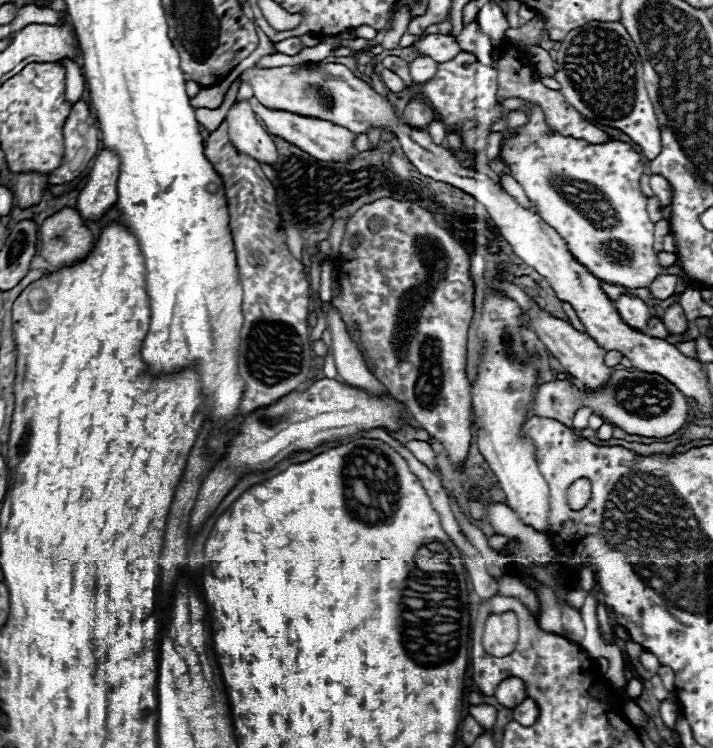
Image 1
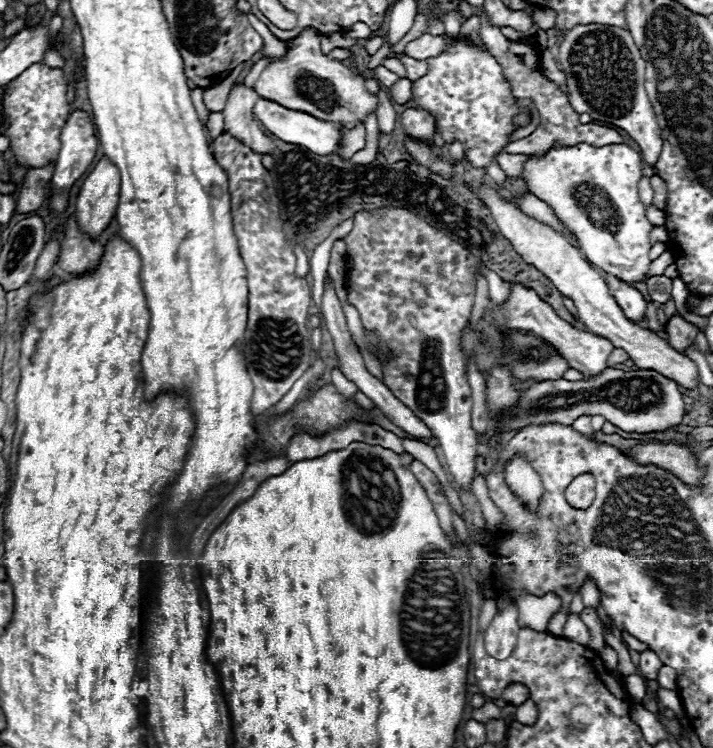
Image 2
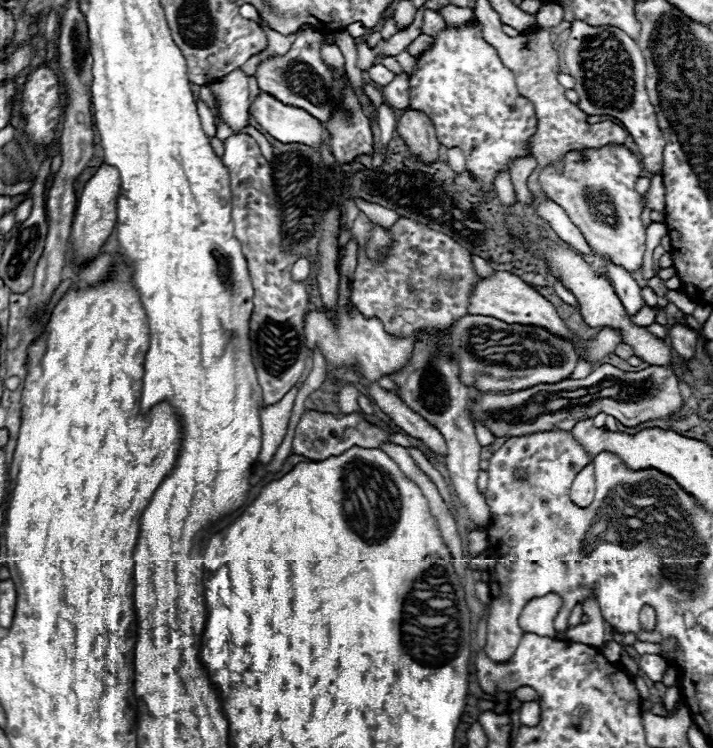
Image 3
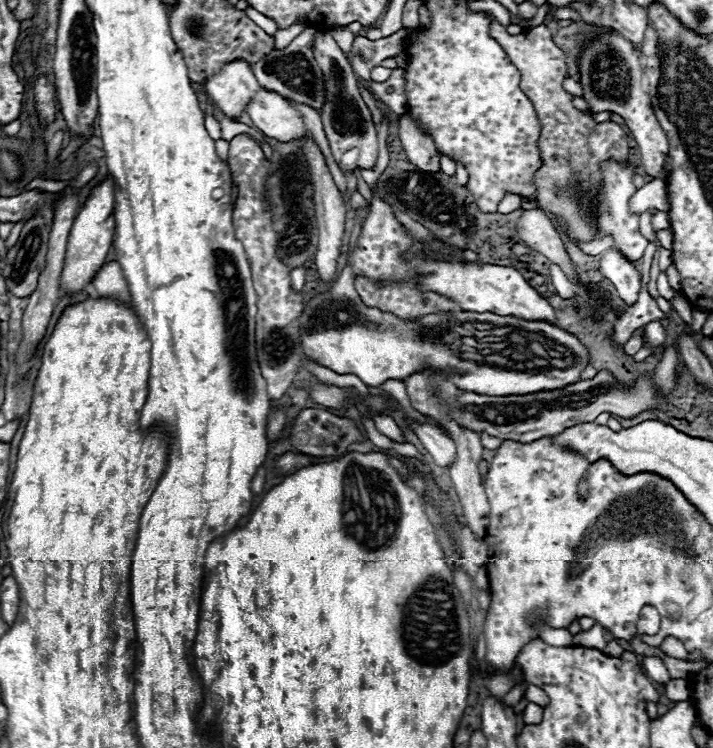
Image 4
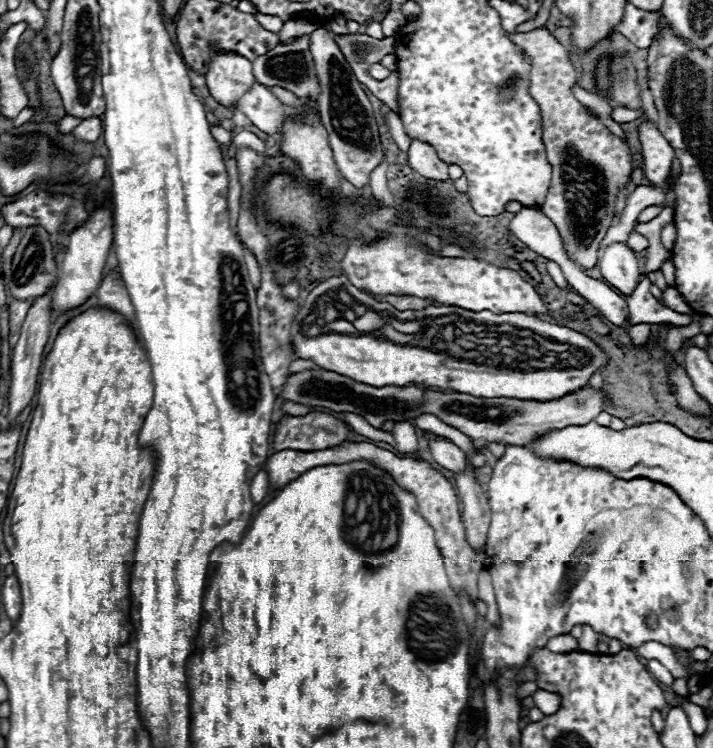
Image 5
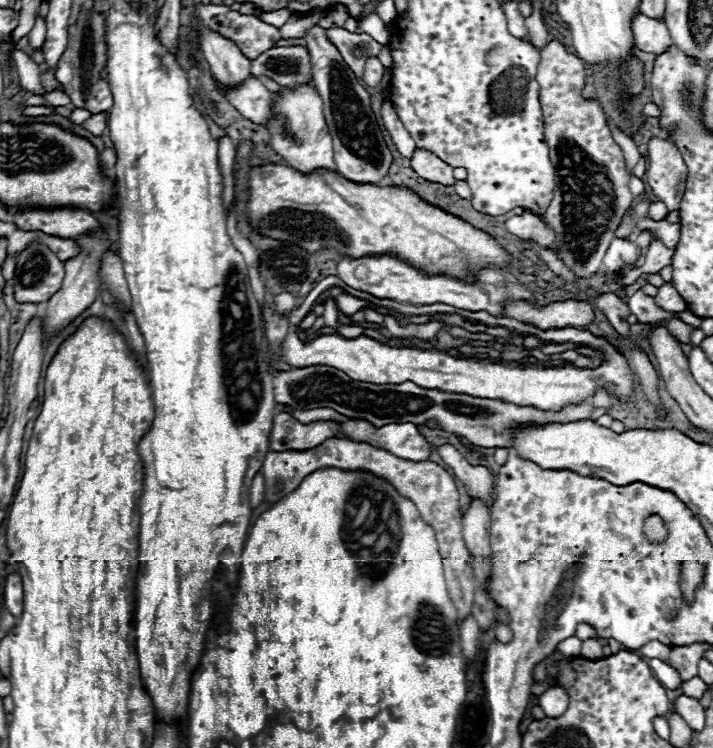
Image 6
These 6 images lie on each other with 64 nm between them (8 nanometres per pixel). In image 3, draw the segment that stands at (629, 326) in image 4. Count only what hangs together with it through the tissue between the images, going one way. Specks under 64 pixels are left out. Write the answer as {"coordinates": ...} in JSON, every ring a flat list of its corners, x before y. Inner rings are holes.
{"coordinates":[[644,302,644,306,634,314,634,316,628,316,630,318,630,322,634,322,634,324,640,324,640,326,650,326,654,320,656,320,656,308,650,308,646,302],[604,328,598,336,596,336,596,342,588,348,588,358,590,360,600,360,604,358,606,354,614,352,616,346,622,342,622,334,614,328]]}

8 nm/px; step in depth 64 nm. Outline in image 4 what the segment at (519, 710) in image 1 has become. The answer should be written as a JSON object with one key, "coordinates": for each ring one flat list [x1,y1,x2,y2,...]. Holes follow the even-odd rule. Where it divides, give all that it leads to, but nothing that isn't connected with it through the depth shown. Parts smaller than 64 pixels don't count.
{"coordinates":[[528,704,526,710,524,710,524,722,526,724,538,724,542,720,542,708,536,706,536,704]]}

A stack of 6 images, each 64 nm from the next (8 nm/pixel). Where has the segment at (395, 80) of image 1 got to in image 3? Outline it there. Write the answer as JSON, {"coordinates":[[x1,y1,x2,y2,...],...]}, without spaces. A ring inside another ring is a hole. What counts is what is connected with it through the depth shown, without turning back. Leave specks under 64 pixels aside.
{"coordinates":[[382,64,372,66,368,74,370,74,370,80,372,80,374,84,378,84,378,86,386,86,386,84,390,84,390,82,394,80,394,72,390,72,388,68,384,68]]}

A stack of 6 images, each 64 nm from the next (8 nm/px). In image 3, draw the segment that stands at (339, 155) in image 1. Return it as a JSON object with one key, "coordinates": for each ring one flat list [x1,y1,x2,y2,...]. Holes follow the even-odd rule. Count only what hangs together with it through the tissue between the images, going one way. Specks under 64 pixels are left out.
{"coordinates":[[266,92,256,96,250,106,250,114,258,126,264,128,264,132,284,144,300,142,306,146,318,146,322,138,328,138,326,128,306,110,282,104,278,98]]}

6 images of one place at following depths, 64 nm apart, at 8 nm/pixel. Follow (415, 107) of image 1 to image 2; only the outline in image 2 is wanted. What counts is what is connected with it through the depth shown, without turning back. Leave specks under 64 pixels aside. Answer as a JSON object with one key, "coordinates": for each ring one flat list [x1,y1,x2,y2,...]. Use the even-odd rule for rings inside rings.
{"coordinates":[[408,108,400,116,400,124,404,134,408,134,414,140,422,140,430,146,434,146,434,118,426,110]]}

